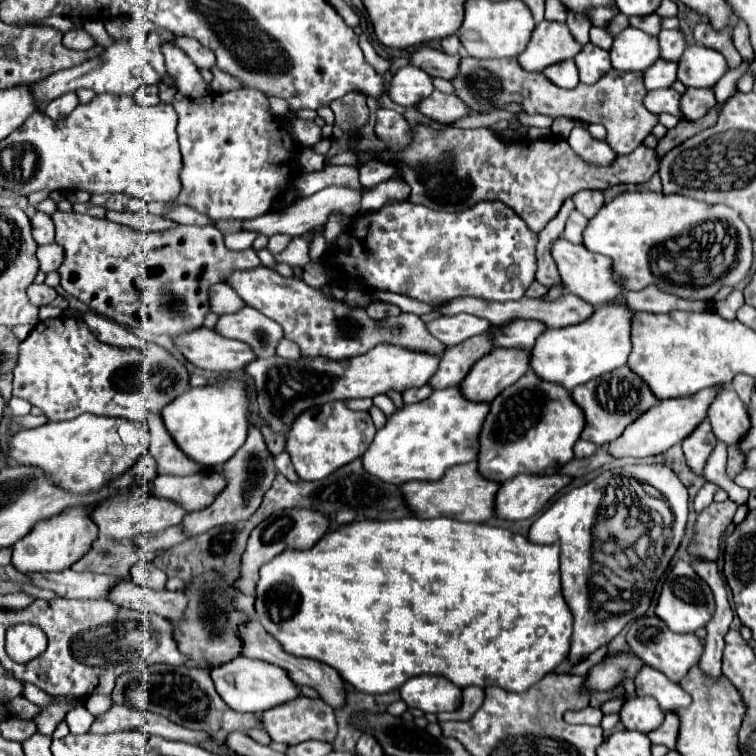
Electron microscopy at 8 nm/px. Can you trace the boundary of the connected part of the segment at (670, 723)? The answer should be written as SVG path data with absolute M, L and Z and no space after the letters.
M667 712L665 722L655 732L649 732L649 740L653 744L663 744L669 750L677 748L677 738L679 738L679 716L673 712Z

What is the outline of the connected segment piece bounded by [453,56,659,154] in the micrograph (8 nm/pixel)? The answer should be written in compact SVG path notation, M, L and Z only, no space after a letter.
M465 56L459 64L459 74L453 80L453 86L457 88L455 94L459 94L459 98L465 100L467 104L469 104L469 88L471 88L471 94L495 96L495 98L481 98L483 106L489 106L487 104L489 100L499 104L519 102L527 114L547 114L551 118L567 116L573 120L581 120L585 124L599 122L607 128L607 142L611 144L611 148L615 148L617 154L633 152L659 122L657 114L649 112L643 104L643 98L647 96L647 88L643 84L643 72L609 70L597 84L591 86L577 84L573 90L565 90L555 86L541 72L523 72L523 68L519 68L515 58L469 60L469 56Z

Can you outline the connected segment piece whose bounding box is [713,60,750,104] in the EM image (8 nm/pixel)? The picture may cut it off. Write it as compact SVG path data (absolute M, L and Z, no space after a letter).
M743 60L738 68L729 70L729 72L727 72L719 82L717 82L713 90L718 103L726 104L729 99L735 95L737 91L737 81L748 70L749 66L749 62Z

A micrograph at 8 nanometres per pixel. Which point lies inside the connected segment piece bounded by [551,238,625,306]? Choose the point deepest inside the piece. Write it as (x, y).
(587, 275)

